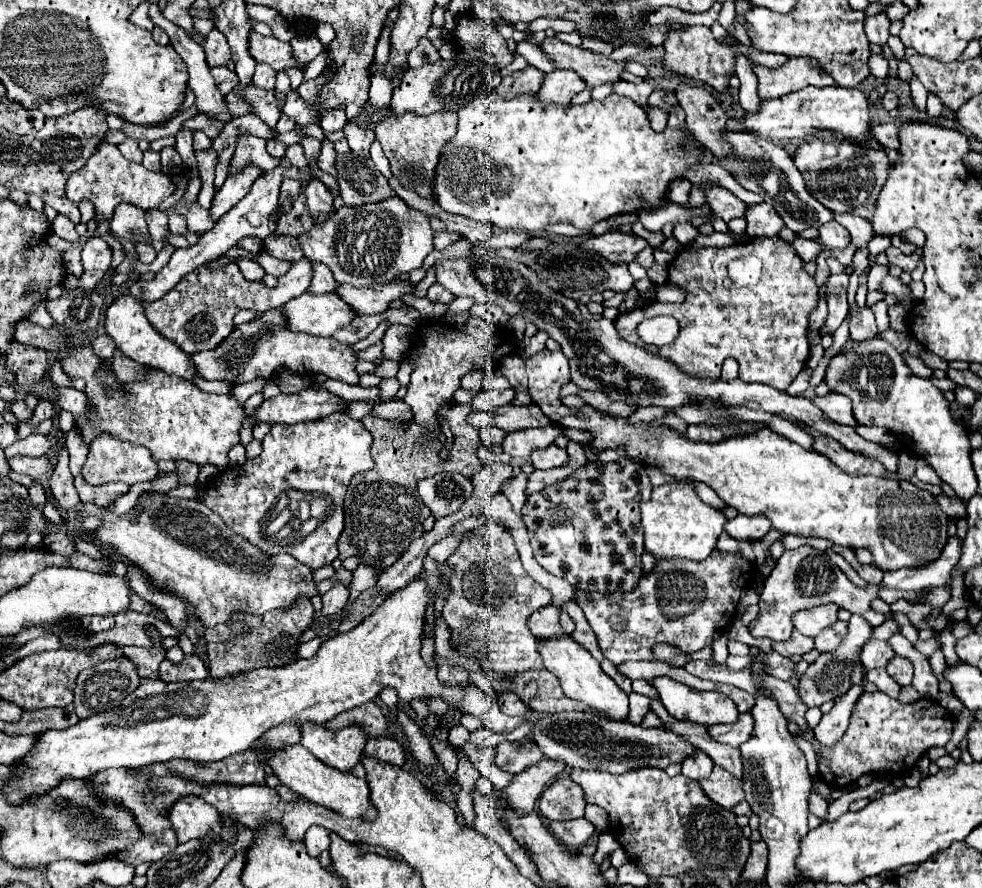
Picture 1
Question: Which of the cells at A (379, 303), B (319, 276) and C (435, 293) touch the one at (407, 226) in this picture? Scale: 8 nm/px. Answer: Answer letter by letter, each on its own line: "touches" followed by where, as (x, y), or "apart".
A: touches (366, 285)
B: touches (329, 270)
C: apart

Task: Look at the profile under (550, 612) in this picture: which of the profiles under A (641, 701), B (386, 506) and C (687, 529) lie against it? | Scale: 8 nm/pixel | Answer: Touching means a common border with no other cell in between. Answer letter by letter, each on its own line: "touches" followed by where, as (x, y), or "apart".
A: apart
B: apart
C: apart

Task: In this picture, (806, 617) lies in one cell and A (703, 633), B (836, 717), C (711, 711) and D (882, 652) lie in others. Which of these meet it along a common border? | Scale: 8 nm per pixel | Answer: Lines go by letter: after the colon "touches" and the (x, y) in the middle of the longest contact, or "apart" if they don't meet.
A: apart
B: apart
C: apart
D: apart

